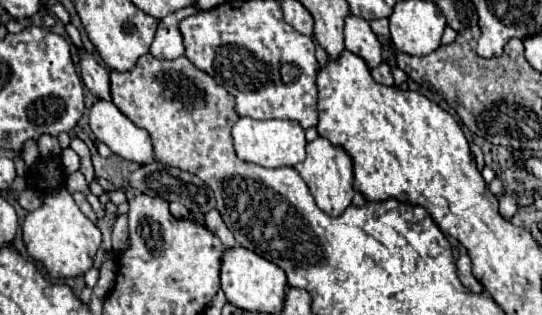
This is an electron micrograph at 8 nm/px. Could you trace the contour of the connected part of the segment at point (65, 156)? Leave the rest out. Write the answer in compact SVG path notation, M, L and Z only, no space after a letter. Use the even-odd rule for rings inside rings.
M64 149L64 151L62 151L62 157L60 157L60 165L62 165L64 175L70 175L70 173L78 171L80 159L78 159L78 155L76 155L72 149Z

